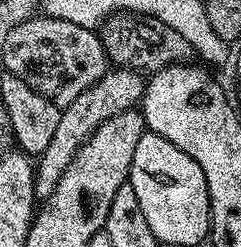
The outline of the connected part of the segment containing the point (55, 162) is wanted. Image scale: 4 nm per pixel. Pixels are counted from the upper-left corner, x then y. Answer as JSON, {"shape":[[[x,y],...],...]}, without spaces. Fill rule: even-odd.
{"shape":[[[115,67],[109,69],[81,97],[77,97],[68,107],[59,112],[57,129],[49,140],[48,147],[43,150],[37,159],[35,172],[35,190],[39,193],[50,193],[55,190],[57,181],[65,173],[67,166],[77,157],[77,149],[85,145],[85,141],[102,125],[109,117],[113,117],[122,111],[129,111],[140,106],[143,98],[145,79],[140,72],[129,67]]]}

